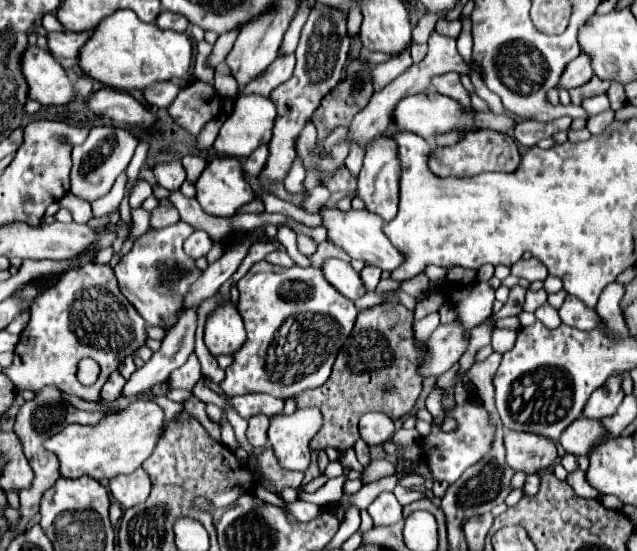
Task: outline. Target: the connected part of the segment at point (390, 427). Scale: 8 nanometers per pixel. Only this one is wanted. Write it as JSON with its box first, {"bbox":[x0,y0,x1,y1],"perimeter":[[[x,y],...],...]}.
{"bbox":[359,413,395,445],"perimeter":[[[365,413],[359,421],[359,433],[367,445],[381,445],[393,437],[395,425],[385,413]]]}

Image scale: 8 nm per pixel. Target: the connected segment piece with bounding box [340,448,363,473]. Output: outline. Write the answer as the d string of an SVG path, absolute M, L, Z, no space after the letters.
M349 448L342 453L340 463L343 467L348 467L351 470L355 470L358 473L362 472L363 466L357 460L355 451L353 448Z

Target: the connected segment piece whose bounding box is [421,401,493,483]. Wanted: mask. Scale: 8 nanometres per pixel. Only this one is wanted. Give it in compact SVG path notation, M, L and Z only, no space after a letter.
M467 401L465 405L457 405L449 417L457 419L457 429L451 433L443 433L439 427L433 425L433 431L427 439L421 439L421 449L425 451L425 459L429 463L429 469L435 479L445 479L447 483L455 483L461 473L477 463L489 449L493 441L493 427L487 421L487 411L481 405L475 405L473 401Z

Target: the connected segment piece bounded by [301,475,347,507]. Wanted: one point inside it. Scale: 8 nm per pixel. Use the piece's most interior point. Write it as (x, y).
(332, 491)

